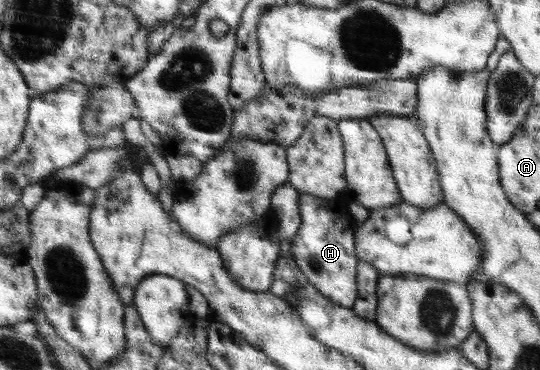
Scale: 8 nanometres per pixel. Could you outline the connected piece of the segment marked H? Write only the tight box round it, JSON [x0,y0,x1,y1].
[290,192,358,306]

